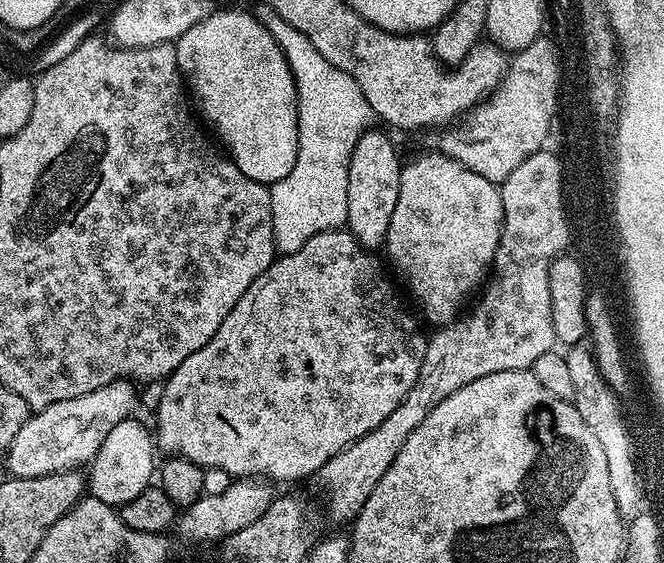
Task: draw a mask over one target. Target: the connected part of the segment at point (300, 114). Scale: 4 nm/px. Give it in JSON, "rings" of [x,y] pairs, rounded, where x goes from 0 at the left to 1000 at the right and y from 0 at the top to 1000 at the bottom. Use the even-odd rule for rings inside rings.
{"rings":[[[410,25],[401,36],[401,48],[410,55],[410,64],[419,75],[419,82],[426,89],[431,110],[440,126],[440,137],[446,147],[446,222],[449,224],[449,274],[443,281],[443,302],[437,302],[437,309],[431,309],[431,316],[425,316],[416,327],[408,329],[410,343],[410,428],[416,432],[417,449],[447,448],[455,437],[461,437],[461,430],[467,430],[467,423],[473,423],[473,416],[485,416],[502,409],[512,409],[524,396],[521,387],[521,323],[527,323],[527,281],[533,274],[533,259],[539,252],[539,245],[545,245],[545,238],[556,233],[562,226],[563,201],[557,181],[551,174],[551,167],[545,167],[545,160],[539,160],[539,146],[533,146],[533,139],[527,139],[527,131],[521,131],[521,124],[509,124],[509,117],[497,117],[497,110],[491,110],[491,103],[485,103],[485,96],[479,96],[477,83],[473,75],[467,75],[467,67],[461,67],[461,60],[455,60],[449,53],[443,53],[443,46],[437,46],[423,28]]]}

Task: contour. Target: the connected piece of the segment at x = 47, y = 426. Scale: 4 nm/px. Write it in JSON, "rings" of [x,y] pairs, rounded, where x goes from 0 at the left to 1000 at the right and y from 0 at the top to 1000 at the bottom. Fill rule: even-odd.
{"rings":[[[191,673],[175,675],[170,682],[123,700],[117,707],[99,707],[99,714],[81,714],[44,737],[33,764],[9,799],[14,840],[20,847],[38,853],[74,845],[83,838],[105,838],[137,826],[148,806],[160,771],[178,757],[178,750],[194,744],[205,725],[203,680]]]}

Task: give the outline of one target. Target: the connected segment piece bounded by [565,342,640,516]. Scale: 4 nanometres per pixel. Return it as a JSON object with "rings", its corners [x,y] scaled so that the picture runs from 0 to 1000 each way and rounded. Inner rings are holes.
{"rings":[[[881,609],[860,613],[851,623],[851,632],[857,652],[857,666],[861,670],[866,689],[863,718],[870,728],[870,735],[886,746],[886,753],[892,757],[892,764],[901,771],[901,778],[907,782],[907,789],[916,799],[913,806],[916,806],[916,821],[919,821],[919,867],[925,876],[926,892],[932,899],[935,915],[953,915],[962,901],[964,888],[958,883],[958,853],[955,853],[952,821],[949,821],[946,782],[943,782],[943,771],[937,764],[937,753],[934,753],[934,742],[931,742],[931,734],[935,728],[929,714],[929,703],[907,671],[899,655],[893,623]]]}

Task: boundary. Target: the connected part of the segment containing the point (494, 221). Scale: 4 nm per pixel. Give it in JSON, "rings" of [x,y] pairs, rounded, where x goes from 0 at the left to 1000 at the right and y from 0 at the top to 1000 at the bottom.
{"rings":[[[652,266],[640,277],[623,279],[616,291],[613,286],[604,297],[599,359],[587,387],[581,449],[590,460],[592,472],[602,481],[604,494],[614,503],[622,529],[633,538],[640,565],[657,575],[651,579],[679,575],[694,552],[693,538],[699,526],[711,517],[715,520],[730,503],[741,464],[747,460],[758,400],[759,375],[752,332],[726,316],[726,309],[714,309],[714,302],[696,295],[684,281]]]}

